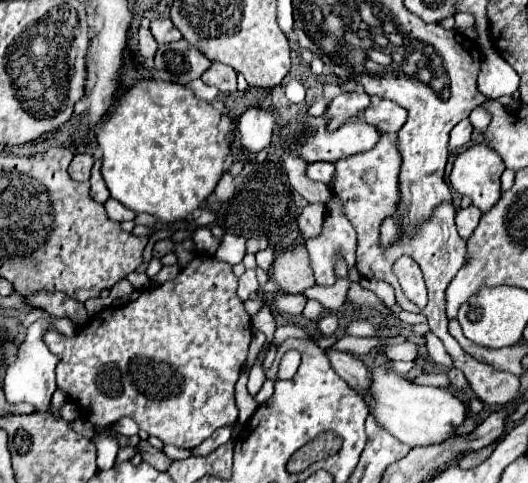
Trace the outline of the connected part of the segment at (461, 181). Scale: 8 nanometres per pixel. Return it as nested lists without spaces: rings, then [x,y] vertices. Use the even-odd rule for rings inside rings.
[[[477,144],[455,158],[449,182],[459,194],[469,196],[473,206],[487,212],[501,198],[503,170],[505,164],[493,150],[487,144]]]

